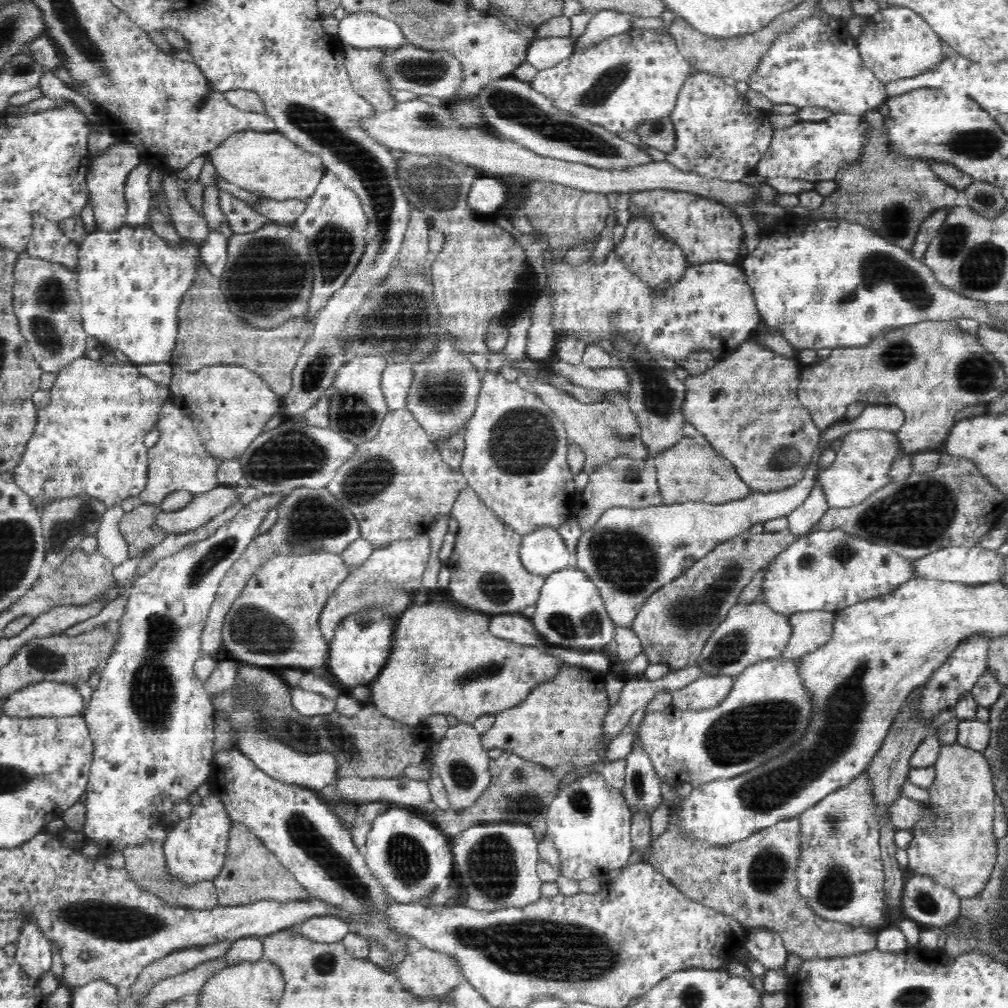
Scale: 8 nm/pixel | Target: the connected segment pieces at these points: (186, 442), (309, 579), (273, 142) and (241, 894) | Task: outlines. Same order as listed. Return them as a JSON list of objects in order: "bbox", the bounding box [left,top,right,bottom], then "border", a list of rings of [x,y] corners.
[{"bbox":[136,401,220,506],"border":[[[176,401],[166,405],[160,411],[157,428],[161,432],[161,438],[147,452],[146,485],[141,494],[136,497],[140,505],[160,506],[174,492],[186,491],[193,496],[202,496],[218,488],[217,476],[220,462],[210,457],[200,435],[196,433],[194,423],[181,405]]]},{"bbox":[223,551,351,668],"border":[[[313,551],[301,555],[280,554],[264,560],[248,578],[236,596],[223,624],[224,648],[235,661],[254,666],[288,666],[288,668],[326,668],[330,656],[329,643],[322,634],[320,620],[328,599],[351,570],[342,554]]]},{"bbox":[208,132,326,202],"border":[[[238,132],[208,155],[222,180],[260,199],[276,202],[309,199],[326,171],[318,156],[306,152],[280,133]]]},{"bbox":[213,823,309,907],"border":[[[234,823],[225,865],[217,879],[213,880],[220,906],[239,907],[260,901],[280,904],[309,903],[308,891],[294,875],[278,860],[278,857],[242,824]]]}]

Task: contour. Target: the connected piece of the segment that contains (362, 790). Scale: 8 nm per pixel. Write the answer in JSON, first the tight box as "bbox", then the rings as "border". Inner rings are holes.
{"bbox":[335,776,432,809],"border":[[[358,776],[344,777],[335,781],[336,794],[349,802],[357,804],[390,800],[396,806],[414,809],[432,807],[432,793],[428,781],[407,779],[400,776],[391,779],[360,778]]]}

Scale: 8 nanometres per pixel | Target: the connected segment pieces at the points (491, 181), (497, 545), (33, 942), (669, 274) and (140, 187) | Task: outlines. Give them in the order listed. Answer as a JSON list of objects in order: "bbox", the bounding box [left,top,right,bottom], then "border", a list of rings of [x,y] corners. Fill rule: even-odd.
[{"bbox":[467,175,504,218],"border":[[[484,175],[471,186],[467,206],[480,218],[490,218],[498,213],[504,202],[504,185],[498,176]]]},{"bbox":[447,487,547,616],"border":[[[469,487],[462,490],[451,517],[459,521],[460,528],[456,550],[447,564],[451,572],[450,600],[466,610],[488,613],[490,616],[521,614],[524,608],[535,606],[547,577],[532,574],[524,566],[521,555],[523,538],[500,523]]]},{"bbox":[15,923,52,983],"border":[[[34,923],[26,924],[17,944],[15,960],[33,982],[39,983],[51,972],[52,945],[38,932]]]},{"bbox":[614,219,688,284],"border":[[[642,219],[630,220],[625,230],[625,237],[620,244],[614,248],[616,254],[632,269],[640,279],[650,284],[662,284],[663,282],[674,283],[680,279],[688,268],[688,263],[684,260],[682,249],[672,245],[666,239],[650,229],[650,225]]]},{"bbox":[125,160,154,227],"border":[[[143,160],[138,168],[135,168],[128,177],[125,186],[127,200],[126,220],[128,227],[146,226],[150,206],[154,202],[148,186],[149,169],[152,166]]]}]

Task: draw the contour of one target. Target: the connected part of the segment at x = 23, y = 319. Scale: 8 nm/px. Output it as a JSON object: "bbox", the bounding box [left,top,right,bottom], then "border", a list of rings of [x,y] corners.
{"bbox":[12,252,88,373],"border":[[[20,252],[15,265],[13,275],[16,284],[12,290],[12,306],[21,335],[24,337],[26,345],[28,345],[28,351],[30,351],[32,359],[40,365],[43,372],[57,373],[71,362],[84,357],[86,353],[88,335],[84,333],[81,323],[81,296],[77,291],[77,275],[74,269],[70,270],[61,264],[29,257],[24,252]]]}

